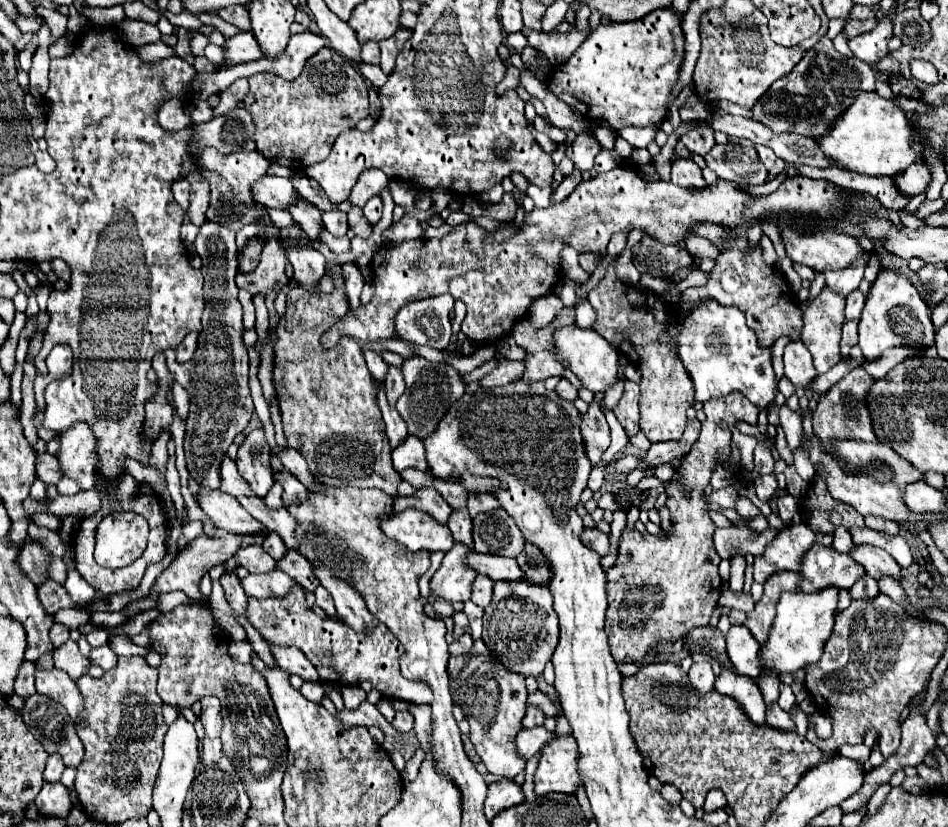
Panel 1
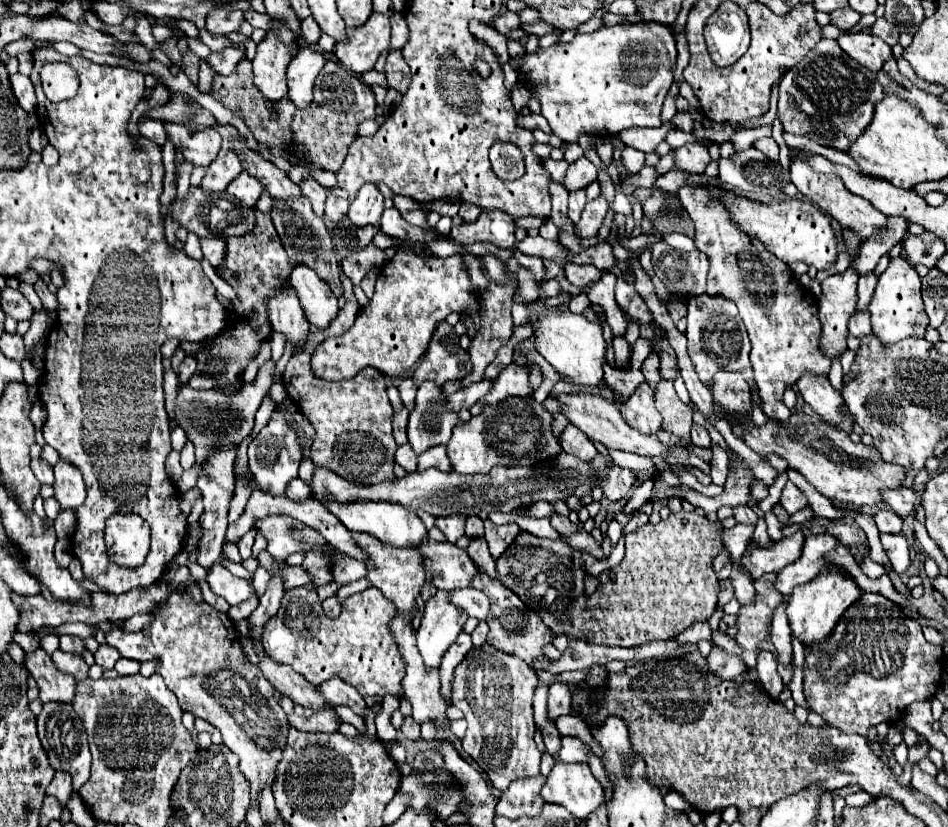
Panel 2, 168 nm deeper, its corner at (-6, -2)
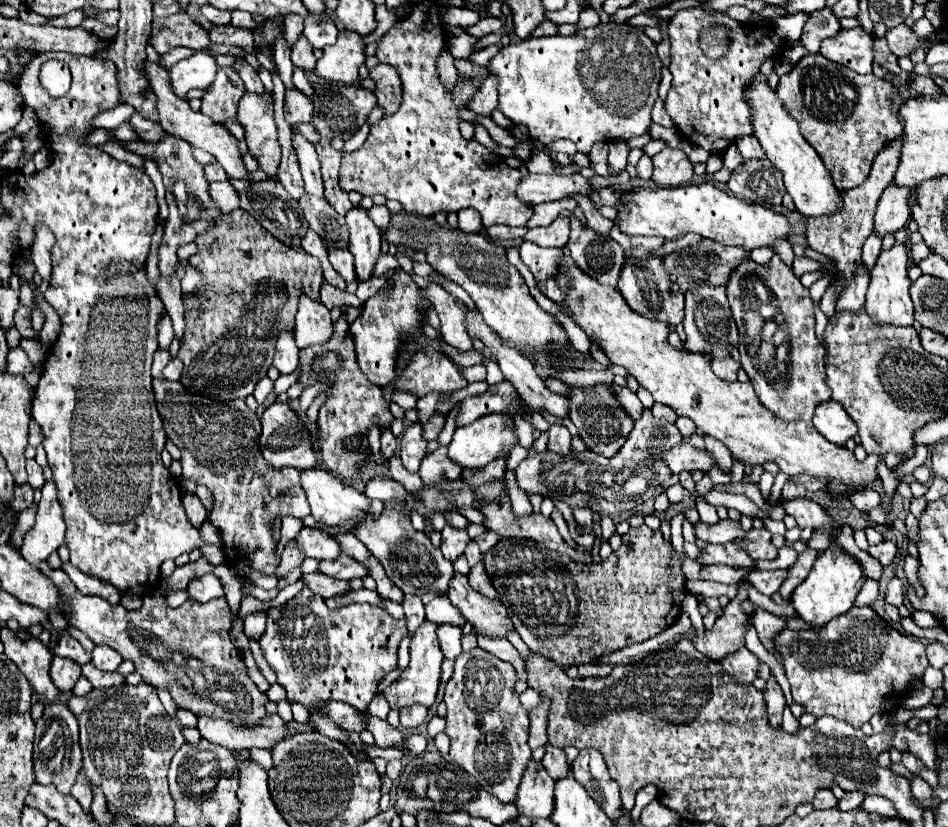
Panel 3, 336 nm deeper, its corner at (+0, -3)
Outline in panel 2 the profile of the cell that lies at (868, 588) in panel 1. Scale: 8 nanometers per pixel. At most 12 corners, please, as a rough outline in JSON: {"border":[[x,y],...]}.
{"border":[[869,557],[859,567],[869,579],[879,579],[885,573],[879,563]]}

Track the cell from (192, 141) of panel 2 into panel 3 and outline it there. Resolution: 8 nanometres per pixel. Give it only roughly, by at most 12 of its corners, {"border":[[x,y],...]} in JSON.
{"border":[[137,114],[127,120],[141,140],[157,142],[165,132]]}

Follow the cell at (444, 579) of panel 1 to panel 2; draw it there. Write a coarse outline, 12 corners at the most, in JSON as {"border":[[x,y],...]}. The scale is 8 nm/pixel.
{"border":[[451,591],[425,603],[417,647],[427,667],[463,631],[469,615],[451,603]]}

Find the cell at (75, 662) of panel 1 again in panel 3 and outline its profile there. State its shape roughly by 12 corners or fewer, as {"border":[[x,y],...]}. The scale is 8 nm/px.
{"border":[[55,656],[51,680],[59,692],[71,692],[81,666]]}

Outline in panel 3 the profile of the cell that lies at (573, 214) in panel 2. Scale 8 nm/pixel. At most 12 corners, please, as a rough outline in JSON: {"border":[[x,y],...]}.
{"border":[[571,218],[567,246],[585,274],[617,286],[625,252]]}

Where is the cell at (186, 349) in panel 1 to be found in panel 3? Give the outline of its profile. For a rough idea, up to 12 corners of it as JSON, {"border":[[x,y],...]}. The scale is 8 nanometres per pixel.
{"border":[[179,358],[171,362],[163,370],[165,380],[179,380],[183,364]]}

